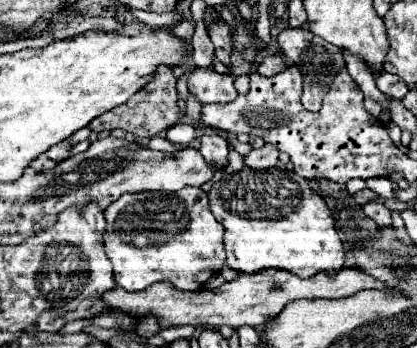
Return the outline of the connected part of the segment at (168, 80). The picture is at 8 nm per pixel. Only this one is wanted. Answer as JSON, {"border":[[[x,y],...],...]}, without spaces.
{"border":[[[160,65],[146,87],[142,87],[138,93],[134,93],[126,103],[92,119],[88,129],[94,133],[102,133],[102,131],[112,131],[112,129],[120,127],[120,129],[136,135],[138,139],[150,139],[150,137],[170,129],[178,121],[180,121],[180,109],[176,105],[176,77],[172,75],[172,71],[166,65]]]}

